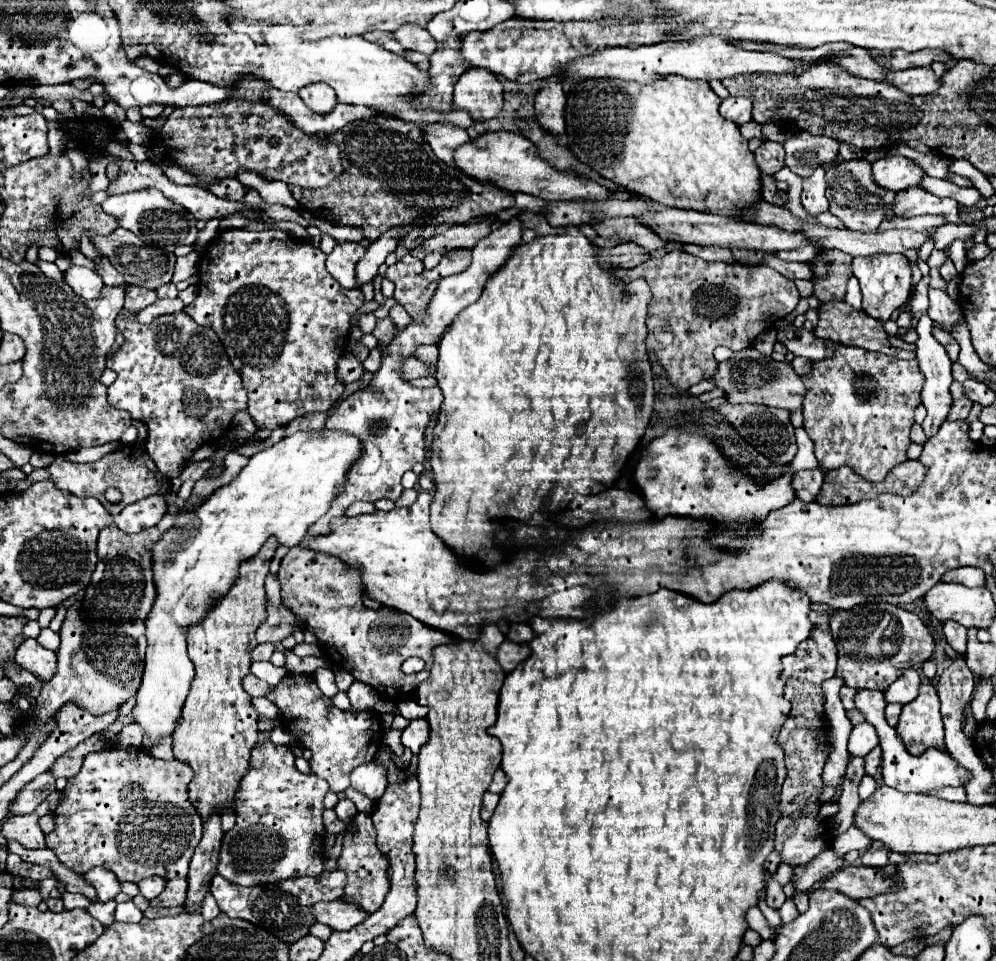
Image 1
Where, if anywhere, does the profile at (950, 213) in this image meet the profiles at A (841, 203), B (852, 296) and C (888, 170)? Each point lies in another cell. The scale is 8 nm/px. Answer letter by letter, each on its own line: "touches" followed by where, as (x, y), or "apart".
A: touches (893, 200)
B: apart
C: touches (908, 187)

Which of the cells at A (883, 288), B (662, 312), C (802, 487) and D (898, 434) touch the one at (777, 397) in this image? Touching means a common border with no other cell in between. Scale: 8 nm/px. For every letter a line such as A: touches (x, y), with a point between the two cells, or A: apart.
A: apart
B: touches (742, 349)
C: apart
D: touches (804, 392)

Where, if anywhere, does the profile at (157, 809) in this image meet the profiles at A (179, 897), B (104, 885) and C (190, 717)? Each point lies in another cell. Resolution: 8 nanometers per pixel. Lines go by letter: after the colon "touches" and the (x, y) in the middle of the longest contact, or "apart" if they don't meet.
A: touches (176, 877)
B: touches (105, 869)
C: touches (188, 787)

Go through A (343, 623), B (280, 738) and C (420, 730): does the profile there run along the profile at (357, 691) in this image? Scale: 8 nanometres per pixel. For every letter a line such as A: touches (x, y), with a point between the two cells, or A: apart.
A: touches (371, 687)
B: apart
C: apart

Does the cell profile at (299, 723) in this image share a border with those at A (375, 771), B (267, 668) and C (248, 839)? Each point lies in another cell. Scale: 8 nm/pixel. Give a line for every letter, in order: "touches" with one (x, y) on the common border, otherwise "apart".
A: touches (353, 769)
B: touches (281, 679)
C: touches (323, 779)

